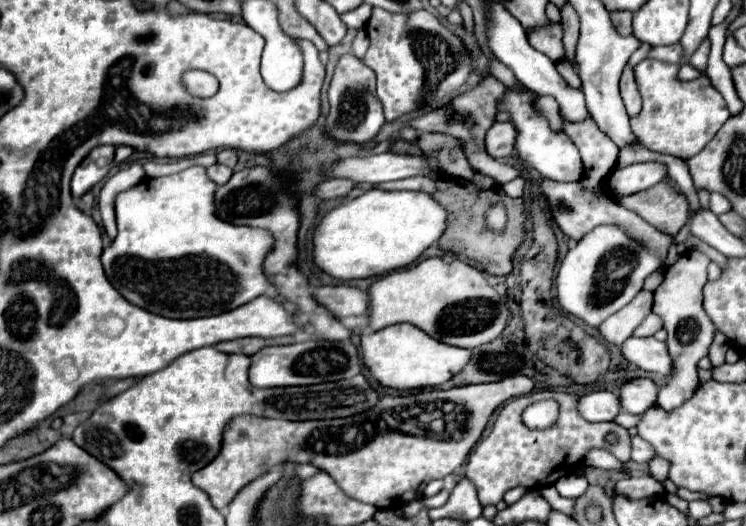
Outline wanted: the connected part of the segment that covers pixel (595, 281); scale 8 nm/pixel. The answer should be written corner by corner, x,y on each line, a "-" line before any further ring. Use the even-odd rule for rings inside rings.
599,226
563,258
555,278
557,302
567,314
599,328
605,318
627,306
639,294
647,274
653,274
657,268
657,258
635,240
629,240
621,228

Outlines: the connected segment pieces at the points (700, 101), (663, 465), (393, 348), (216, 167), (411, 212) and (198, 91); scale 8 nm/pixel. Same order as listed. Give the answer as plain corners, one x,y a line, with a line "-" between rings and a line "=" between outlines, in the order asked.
643,60
635,66
635,82
643,98
643,110
639,116
631,118
631,128
639,142
649,150
687,160
701,152
705,144
719,132
729,118
729,110
707,76
683,82
677,78
677,72
678,64
659,60
=
655,456
651,462
649,462
649,472
653,474
655,480
665,480
667,478
667,470
669,470
669,462
661,456
=
393,324
377,332
361,334
361,356
371,376
387,388
413,390
425,386
437,386
455,376
467,362
471,352
443,344
413,324
=
213,164
213,166
207,168
207,176
209,176
215,184
225,184
225,182
231,178
231,174
233,174
233,170
227,168
227,166
223,166
223,164
=
367,190
335,206
317,224
313,232
313,262
337,280
381,276
417,260
439,240
445,230
445,220
445,208
427,192
=
201,70
185,72
183,84
185,88
189,88
189,92
193,92
193,96
199,96
199,98
209,98
209,96
215,96
217,92
217,78

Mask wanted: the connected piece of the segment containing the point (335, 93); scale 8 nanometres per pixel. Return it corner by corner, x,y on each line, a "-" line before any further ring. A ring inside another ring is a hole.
343,54
337,62
335,74
329,86
329,102
331,102
331,112
327,116
327,130
335,140
363,144
371,140
385,122
381,100
377,100
377,94
375,94
373,70
367,68
353,54

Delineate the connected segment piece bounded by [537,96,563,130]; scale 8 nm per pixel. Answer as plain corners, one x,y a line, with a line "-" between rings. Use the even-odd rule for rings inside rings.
539,96
537,108
549,118
549,124
551,124
553,130
563,130
561,116
559,116
559,108
557,108
557,102
553,100
553,96

